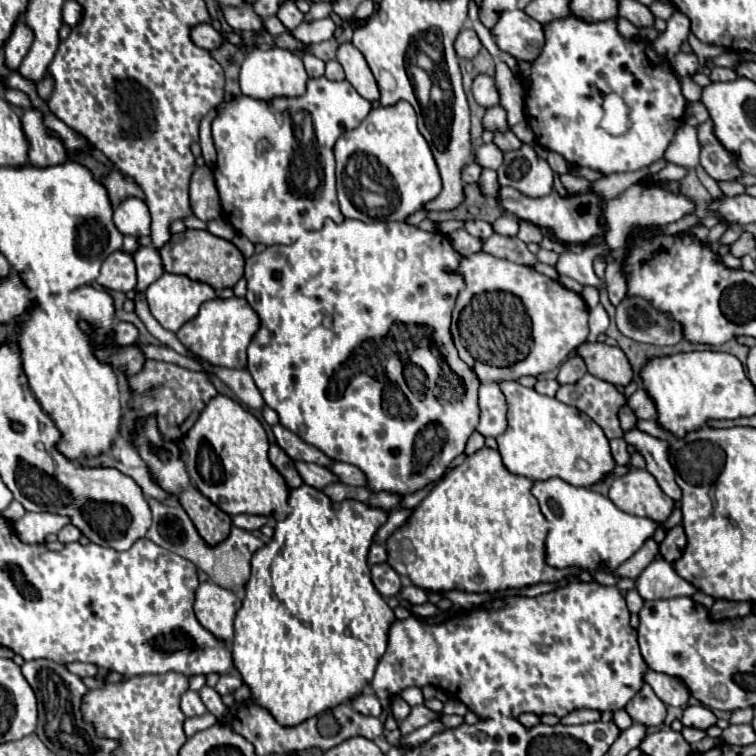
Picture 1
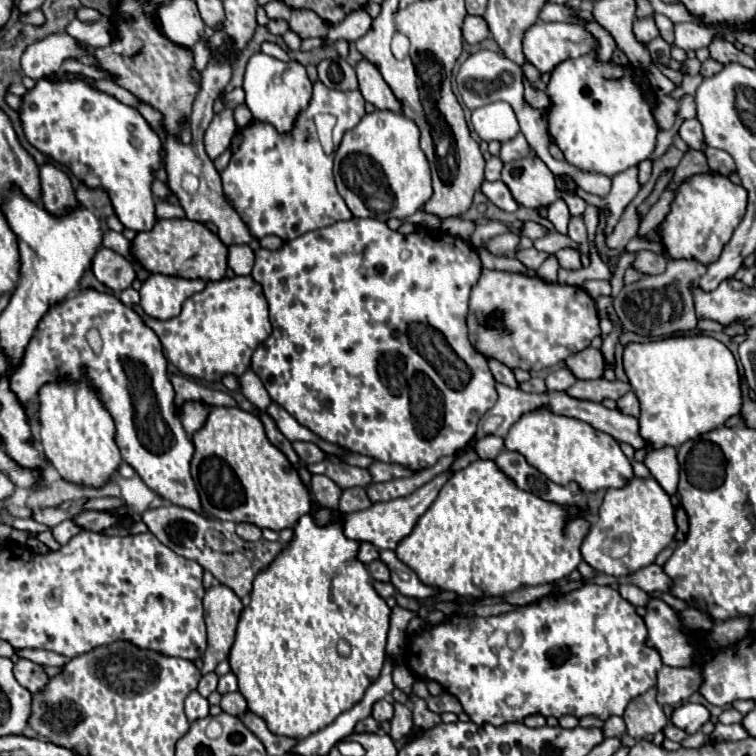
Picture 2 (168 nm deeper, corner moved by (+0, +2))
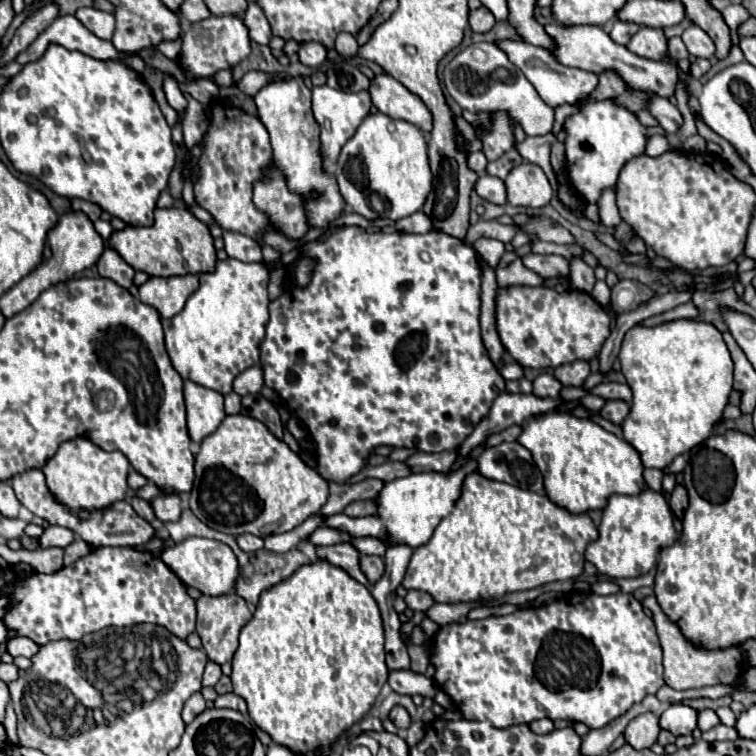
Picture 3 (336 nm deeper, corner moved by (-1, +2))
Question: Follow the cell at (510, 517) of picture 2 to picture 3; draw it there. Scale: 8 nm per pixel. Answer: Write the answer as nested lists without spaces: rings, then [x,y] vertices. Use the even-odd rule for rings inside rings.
[[[479,471],[463,479],[461,495],[455,509],[437,525],[425,545],[413,549],[403,587],[423,589],[433,595],[437,603],[459,603],[503,597],[509,591],[527,591],[551,581],[565,581],[581,575],[585,563],[585,547],[597,539],[597,527],[587,513],[573,515],[565,507],[555,505],[547,495],[523,491],[509,483],[483,477]]]

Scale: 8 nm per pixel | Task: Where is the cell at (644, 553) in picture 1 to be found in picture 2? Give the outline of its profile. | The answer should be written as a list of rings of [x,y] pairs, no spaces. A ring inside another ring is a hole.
[[[634,477],[622,489],[608,489],[600,505],[600,517],[582,543],[582,557],[596,571],[624,577],[654,563],[656,555],[672,543],[676,535],[674,507],[668,493],[654,477]]]

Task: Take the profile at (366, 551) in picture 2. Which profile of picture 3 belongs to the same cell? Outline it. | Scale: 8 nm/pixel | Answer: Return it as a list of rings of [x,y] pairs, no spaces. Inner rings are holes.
[[[341,541],[341,543],[331,545],[331,547],[317,547],[317,557],[345,569],[359,583],[365,583],[367,588],[371,589],[373,587],[373,584],[367,581],[367,577],[361,573],[359,551],[349,541]]]

